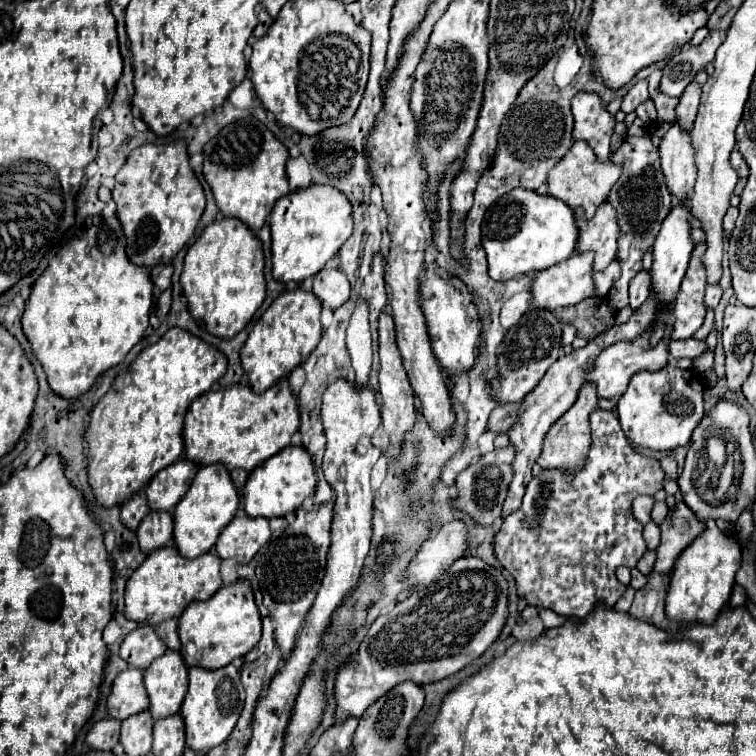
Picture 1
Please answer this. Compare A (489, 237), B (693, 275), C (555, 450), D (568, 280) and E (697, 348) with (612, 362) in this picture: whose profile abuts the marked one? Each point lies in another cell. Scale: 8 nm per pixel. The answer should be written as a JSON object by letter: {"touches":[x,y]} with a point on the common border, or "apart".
{"A":"apart","B":{"touches":[671,327]},"C":{"touches":[595,388]},"D":"apart","E":{"touches":[668,350]}}

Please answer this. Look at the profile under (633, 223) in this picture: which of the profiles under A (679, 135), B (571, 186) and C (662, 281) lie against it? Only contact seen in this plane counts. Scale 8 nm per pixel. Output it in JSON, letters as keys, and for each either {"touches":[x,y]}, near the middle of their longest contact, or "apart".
{"A":{"touches":[663,174]},"B":{"touches":[618,178]},"C":{"touches":[661,224]}}

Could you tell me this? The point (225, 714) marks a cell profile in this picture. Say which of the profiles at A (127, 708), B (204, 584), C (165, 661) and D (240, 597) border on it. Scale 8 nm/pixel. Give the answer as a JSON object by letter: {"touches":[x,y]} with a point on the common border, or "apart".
{"A":"apart","B":"apart","C":{"touches":[187,689]},"D":{"touches":[210,669]}}

